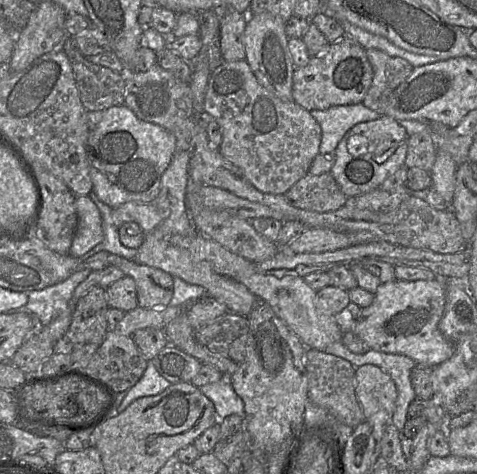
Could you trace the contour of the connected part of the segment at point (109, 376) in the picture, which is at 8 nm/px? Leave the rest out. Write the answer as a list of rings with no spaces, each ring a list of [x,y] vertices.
[[[109,330],[83,370],[107,383],[118,394],[139,381],[147,363],[132,336]]]

